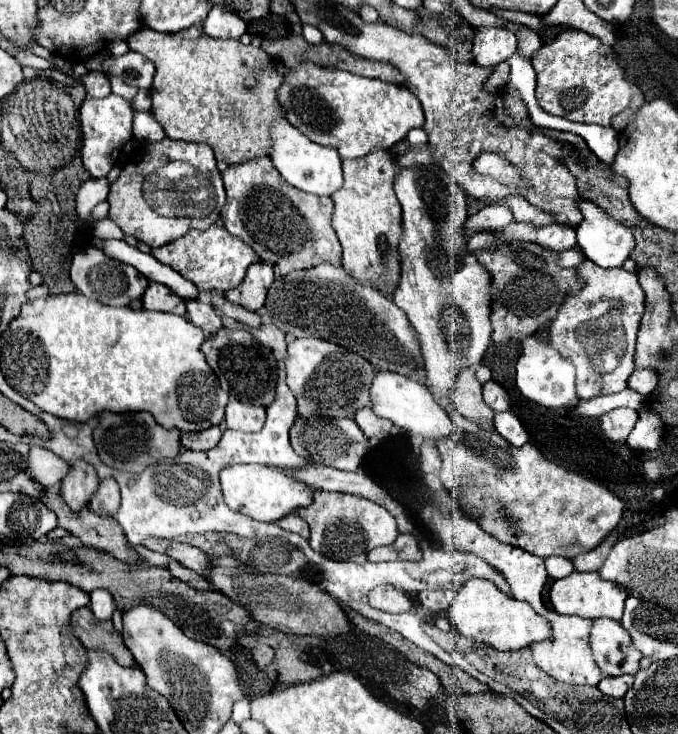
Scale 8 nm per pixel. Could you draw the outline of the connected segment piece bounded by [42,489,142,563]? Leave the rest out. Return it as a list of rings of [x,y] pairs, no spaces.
[[[46,489],[46,491],[44,491],[42,501],[46,503],[46,507],[48,507],[50,511],[56,513],[56,517],[58,517],[58,527],[62,527],[62,529],[66,529],[68,533],[72,533],[74,537],[78,537],[84,547],[94,547],[94,549],[100,549],[100,551],[108,551],[108,553],[112,553],[112,555],[116,555],[118,559],[128,561],[128,563],[140,563],[140,561],[142,561],[142,559],[130,549],[130,545],[128,545],[126,539],[124,539],[122,529],[118,527],[118,523],[116,523],[112,517],[102,517],[102,515],[94,513],[94,511],[88,509],[88,507],[84,507],[84,509],[80,509],[80,511],[72,511],[70,507],[66,507],[64,499],[62,499],[56,491],[52,491],[52,489]]]

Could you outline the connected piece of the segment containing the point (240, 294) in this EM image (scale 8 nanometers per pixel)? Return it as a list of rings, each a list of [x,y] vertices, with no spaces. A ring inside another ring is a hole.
[[[256,263],[248,269],[244,281],[238,287],[226,291],[224,295],[230,303],[238,303],[250,311],[258,311],[266,301],[266,293],[272,281],[274,281],[274,265]]]

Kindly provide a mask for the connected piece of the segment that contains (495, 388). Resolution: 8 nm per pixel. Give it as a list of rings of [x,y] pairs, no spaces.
[[[488,381],[488,383],[484,385],[484,401],[486,401],[486,405],[488,405],[494,413],[500,413],[500,411],[508,411],[508,409],[510,409],[508,393],[506,393],[496,381]]]

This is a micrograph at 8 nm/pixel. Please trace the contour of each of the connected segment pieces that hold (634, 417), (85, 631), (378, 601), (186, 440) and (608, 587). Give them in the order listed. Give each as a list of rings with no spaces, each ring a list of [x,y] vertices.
[[[620,407],[620,409],[614,409],[614,411],[606,413],[600,419],[600,427],[602,427],[604,435],[610,441],[614,441],[614,443],[626,443],[626,437],[634,429],[636,421],[638,421],[638,411],[628,409],[628,407]]]
[[[88,607],[78,609],[72,615],[72,633],[86,649],[102,649],[110,653],[122,667],[134,667],[134,657],[124,645],[122,635],[114,629],[112,621],[100,621]]]
[[[378,585],[368,593],[368,601],[372,607],[386,613],[404,613],[412,609],[412,599],[392,585]]]
[[[210,427],[206,431],[198,431],[198,433],[182,433],[180,445],[184,449],[198,449],[198,451],[202,451],[202,449],[216,447],[220,437],[222,437],[220,429],[218,427]]]
[[[572,571],[568,577],[556,579],[552,589],[550,589],[550,599],[552,599],[554,611],[558,611],[560,615],[578,615],[578,617],[584,617],[584,619],[608,617],[608,619],[620,621],[626,597],[628,597],[626,589],[622,589],[618,583],[602,579],[596,571],[594,573]]]

